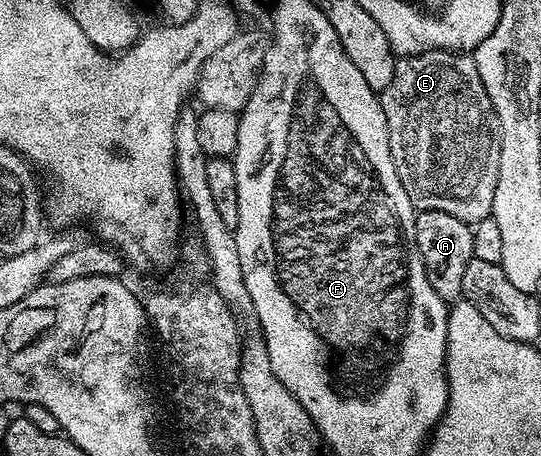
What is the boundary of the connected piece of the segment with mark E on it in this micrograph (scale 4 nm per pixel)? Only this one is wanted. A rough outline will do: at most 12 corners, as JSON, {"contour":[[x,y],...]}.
{"contour":[[473,57],[380,91],[415,211],[491,217],[502,133]]}

